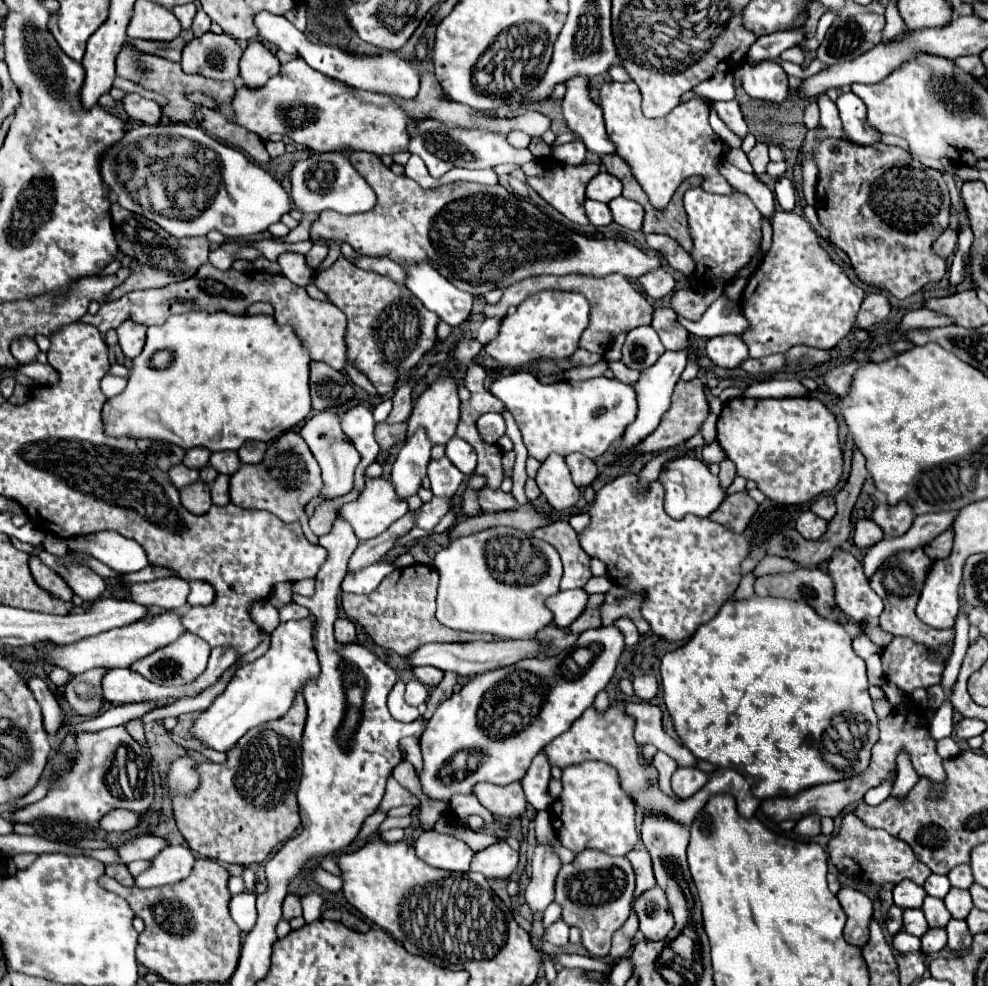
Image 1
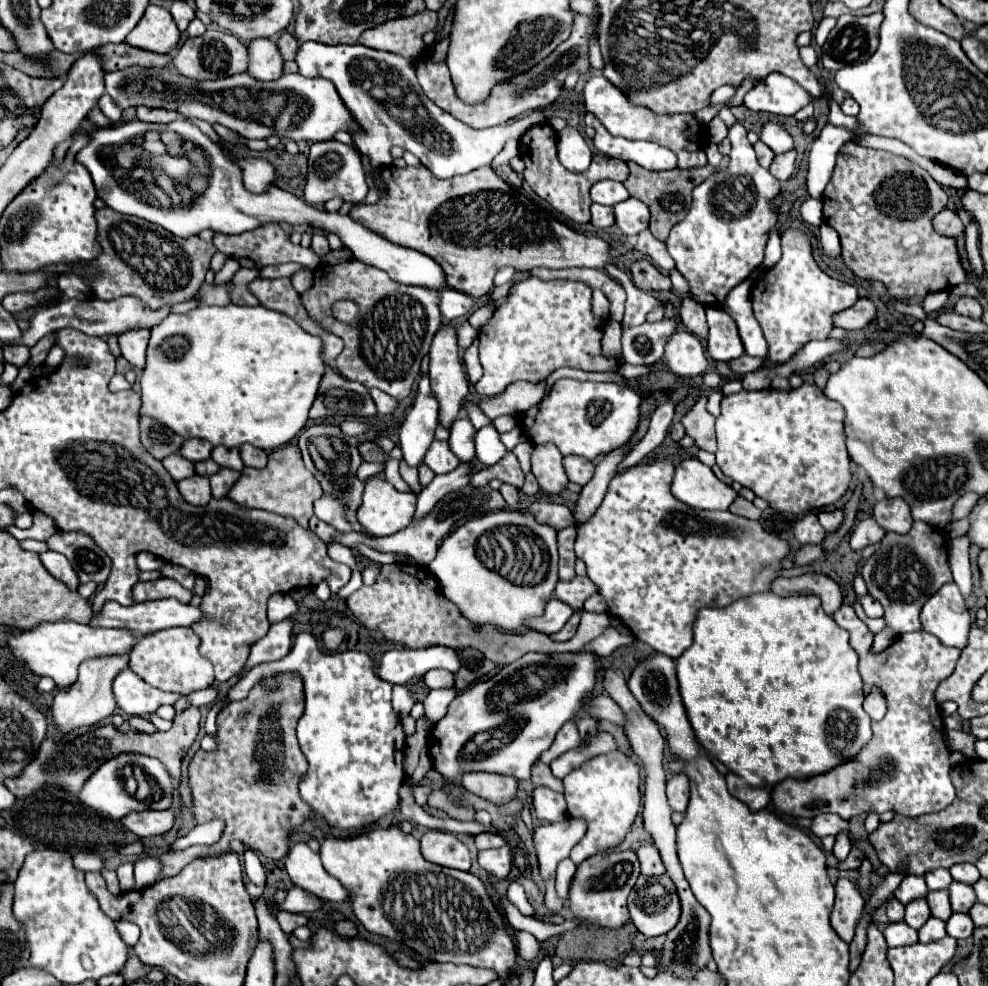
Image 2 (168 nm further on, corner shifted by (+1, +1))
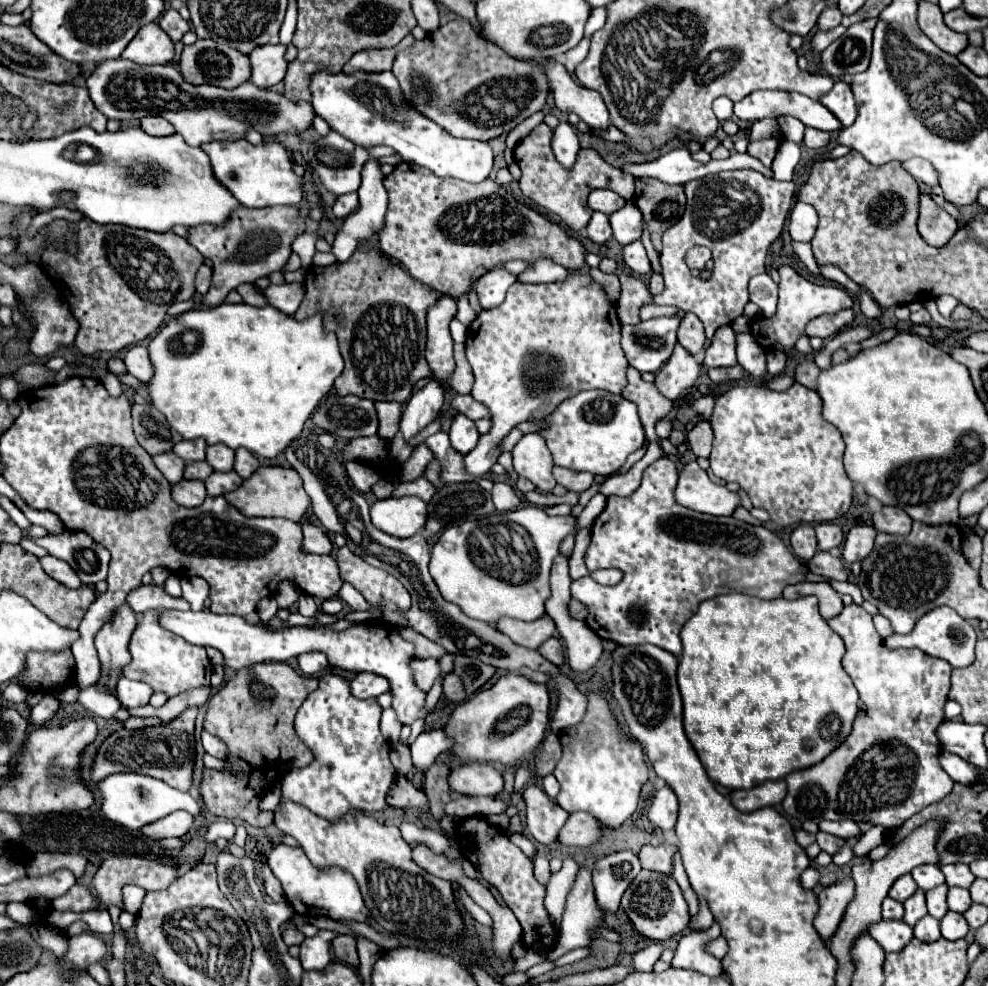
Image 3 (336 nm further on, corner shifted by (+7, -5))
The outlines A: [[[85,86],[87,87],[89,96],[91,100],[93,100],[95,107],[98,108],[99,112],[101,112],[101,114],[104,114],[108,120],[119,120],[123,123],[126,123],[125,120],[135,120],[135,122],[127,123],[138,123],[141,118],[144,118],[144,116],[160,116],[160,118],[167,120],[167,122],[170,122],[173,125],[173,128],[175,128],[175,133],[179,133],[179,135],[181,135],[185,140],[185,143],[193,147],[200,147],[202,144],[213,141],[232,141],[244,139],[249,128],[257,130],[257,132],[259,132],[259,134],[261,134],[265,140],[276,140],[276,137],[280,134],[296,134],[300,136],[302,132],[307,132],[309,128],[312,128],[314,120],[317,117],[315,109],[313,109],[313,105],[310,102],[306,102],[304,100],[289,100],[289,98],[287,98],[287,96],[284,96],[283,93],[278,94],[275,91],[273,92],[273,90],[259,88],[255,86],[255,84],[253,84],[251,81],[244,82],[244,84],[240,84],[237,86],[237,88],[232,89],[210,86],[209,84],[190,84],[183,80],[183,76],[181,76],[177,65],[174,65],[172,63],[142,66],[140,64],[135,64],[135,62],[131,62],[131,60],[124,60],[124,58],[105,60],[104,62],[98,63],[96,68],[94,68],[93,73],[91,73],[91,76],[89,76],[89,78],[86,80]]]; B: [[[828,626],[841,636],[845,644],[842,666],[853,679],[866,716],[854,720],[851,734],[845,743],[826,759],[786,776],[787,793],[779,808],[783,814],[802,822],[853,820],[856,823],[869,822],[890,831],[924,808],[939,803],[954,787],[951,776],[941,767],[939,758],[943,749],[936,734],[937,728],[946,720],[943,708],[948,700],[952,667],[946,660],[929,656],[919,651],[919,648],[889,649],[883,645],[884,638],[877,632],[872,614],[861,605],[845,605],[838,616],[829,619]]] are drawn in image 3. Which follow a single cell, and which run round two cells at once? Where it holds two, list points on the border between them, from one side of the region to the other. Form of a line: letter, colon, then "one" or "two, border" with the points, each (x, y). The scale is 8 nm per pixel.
A: one
B: one

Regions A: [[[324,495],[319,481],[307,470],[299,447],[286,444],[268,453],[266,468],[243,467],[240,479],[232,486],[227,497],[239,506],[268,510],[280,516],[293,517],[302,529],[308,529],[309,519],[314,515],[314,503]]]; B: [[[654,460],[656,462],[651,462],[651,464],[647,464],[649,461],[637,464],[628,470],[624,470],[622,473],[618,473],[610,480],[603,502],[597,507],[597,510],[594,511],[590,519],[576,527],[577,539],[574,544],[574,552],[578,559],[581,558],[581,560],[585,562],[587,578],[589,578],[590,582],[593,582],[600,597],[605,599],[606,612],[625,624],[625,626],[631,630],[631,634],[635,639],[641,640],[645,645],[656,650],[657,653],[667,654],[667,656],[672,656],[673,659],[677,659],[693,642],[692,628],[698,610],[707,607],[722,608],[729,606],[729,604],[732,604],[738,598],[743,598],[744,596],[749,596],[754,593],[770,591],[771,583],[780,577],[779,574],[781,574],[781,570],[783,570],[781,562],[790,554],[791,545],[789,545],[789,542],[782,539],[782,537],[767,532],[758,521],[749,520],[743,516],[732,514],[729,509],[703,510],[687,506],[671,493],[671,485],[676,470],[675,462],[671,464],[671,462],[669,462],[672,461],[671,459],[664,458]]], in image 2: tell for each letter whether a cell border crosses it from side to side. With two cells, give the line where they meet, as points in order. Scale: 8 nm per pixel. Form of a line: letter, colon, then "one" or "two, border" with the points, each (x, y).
A: one
B: one

